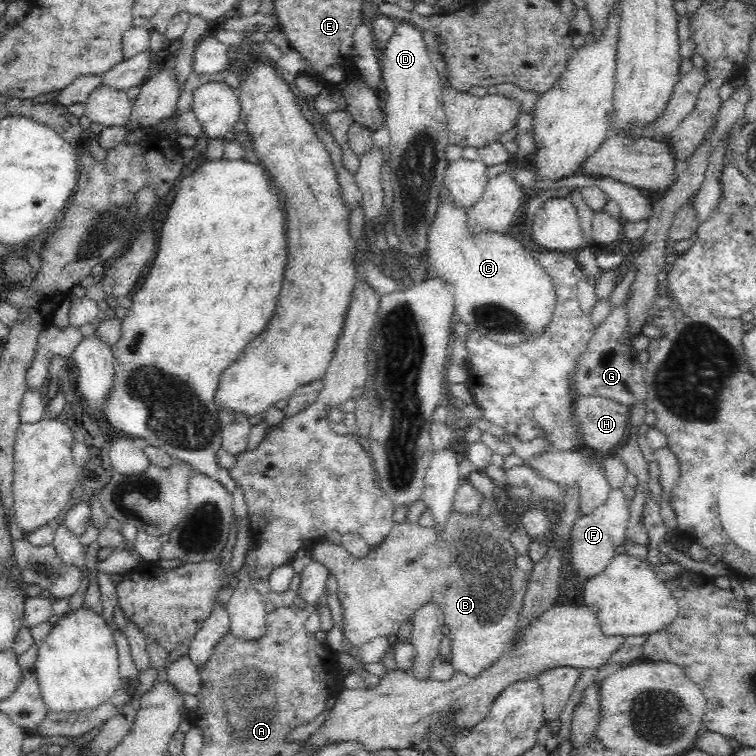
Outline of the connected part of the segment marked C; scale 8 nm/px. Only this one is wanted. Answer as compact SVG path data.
M450 195L447 197L448 199L439 198L429 226L427 258L430 275L443 278L451 286L456 317L468 328L480 331L502 345L516 345L528 333L539 333L552 316L556 293L551 276L546 274L529 253L530 249L536 249L535 246L520 243L504 233L473 234L468 228L468 211L454 202Z

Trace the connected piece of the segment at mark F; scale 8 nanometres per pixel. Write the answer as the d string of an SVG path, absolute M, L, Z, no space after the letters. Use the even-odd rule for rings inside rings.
M620 487L611 488L608 498L592 514L585 514L574 520L567 556L571 556L574 563L572 569L577 576L580 576L582 583L586 584L586 580L602 573L602 570L616 556L616 546L621 544L626 537L628 519L630 519L629 499Z

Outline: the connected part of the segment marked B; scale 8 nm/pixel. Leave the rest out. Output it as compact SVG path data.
M452 510L448 522L446 522L446 528L442 532L435 532L433 527L424 527L419 522L408 522L404 519L404 522L395 522L392 525L391 531L385 536L385 539L377 544L375 547L371 547L368 554L364 558L357 559L350 555L342 545L334 545L323 539L312 548L312 558L320 562L328 571L336 575L336 581L338 582L338 588L335 592L339 598L342 607L342 632L345 638L345 648L360 648L362 644L370 642L377 636L384 636L386 634L392 634L400 630L400 627L408 622L414 613L425 602L434 601L438 608L442 609L445 616L445 624L449 627L450 642L451 642L451 665L454 667L455 672L465 674L468 678L478 678L488 670L498 658L510 647L513 640L513 636L516 630L519 610L522 608L523 598L526 592L526 577L524 574L516 568L514 564L514 558L516 552L512 548L511 542L508 539L509 530L505 531L504 535L492 524L490 520L478 519L478 515L460 515Z

